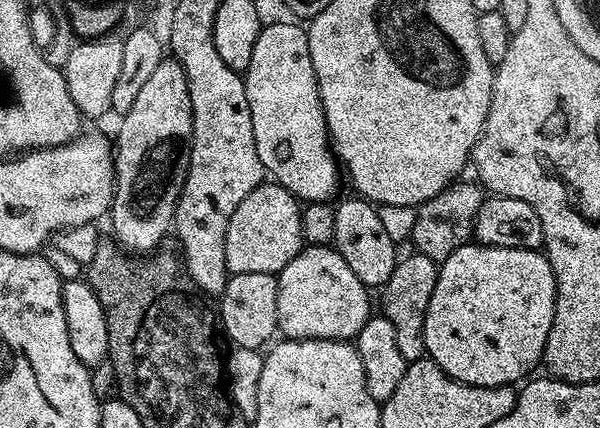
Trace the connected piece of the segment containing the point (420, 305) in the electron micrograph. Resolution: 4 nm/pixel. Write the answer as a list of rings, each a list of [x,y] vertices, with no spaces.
[[[410,253],[396,262],[393,269],[393,277],[389,277],[389,281],[381,288],[383,295],[383,307],[381,313],[393,325],[393,330],[397,332],[397,346],[401,348],[401,357],[405,357],[408,363],[424,358],[425,355],[425,337],[423,330],[425,329],[425,313],[429,309],[429,297],[433,297],[433,285],[437,285],[437,277],[439,276],[439,263],[436,260],[425,257],[418,253]]]

